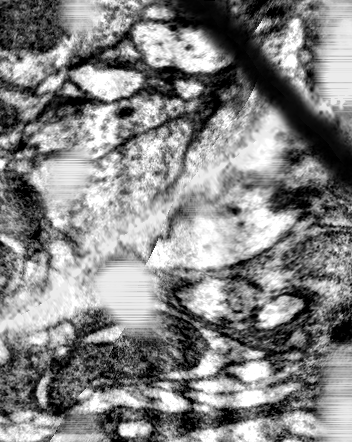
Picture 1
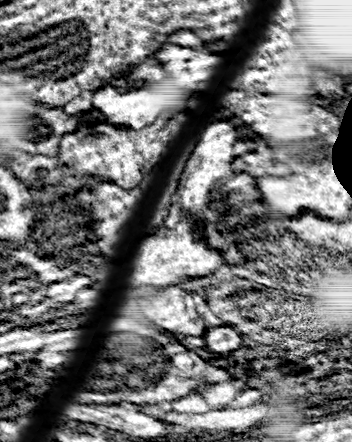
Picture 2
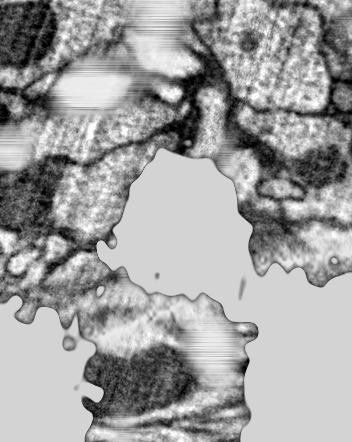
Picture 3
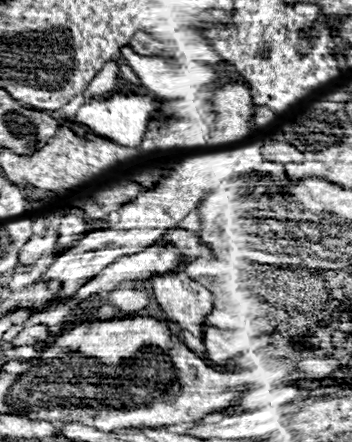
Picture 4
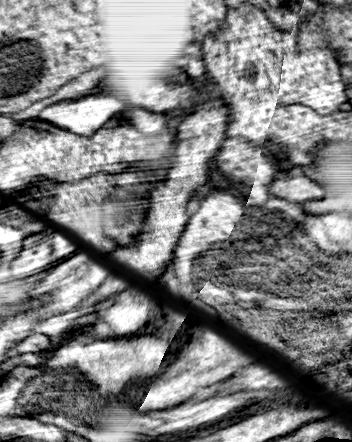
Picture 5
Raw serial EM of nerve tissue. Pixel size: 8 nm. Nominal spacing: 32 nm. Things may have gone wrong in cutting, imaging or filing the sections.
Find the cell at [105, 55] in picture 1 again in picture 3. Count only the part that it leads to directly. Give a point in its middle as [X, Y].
[119, 52]

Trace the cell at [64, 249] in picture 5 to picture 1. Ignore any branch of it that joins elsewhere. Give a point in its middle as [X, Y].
[62, 255]

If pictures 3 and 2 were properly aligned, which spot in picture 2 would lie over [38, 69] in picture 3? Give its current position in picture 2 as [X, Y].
[76, 86]

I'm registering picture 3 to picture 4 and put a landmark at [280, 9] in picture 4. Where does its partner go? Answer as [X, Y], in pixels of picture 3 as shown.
[267, 5]

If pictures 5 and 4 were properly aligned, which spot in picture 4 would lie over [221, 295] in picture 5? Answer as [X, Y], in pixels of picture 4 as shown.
[218, 274]

